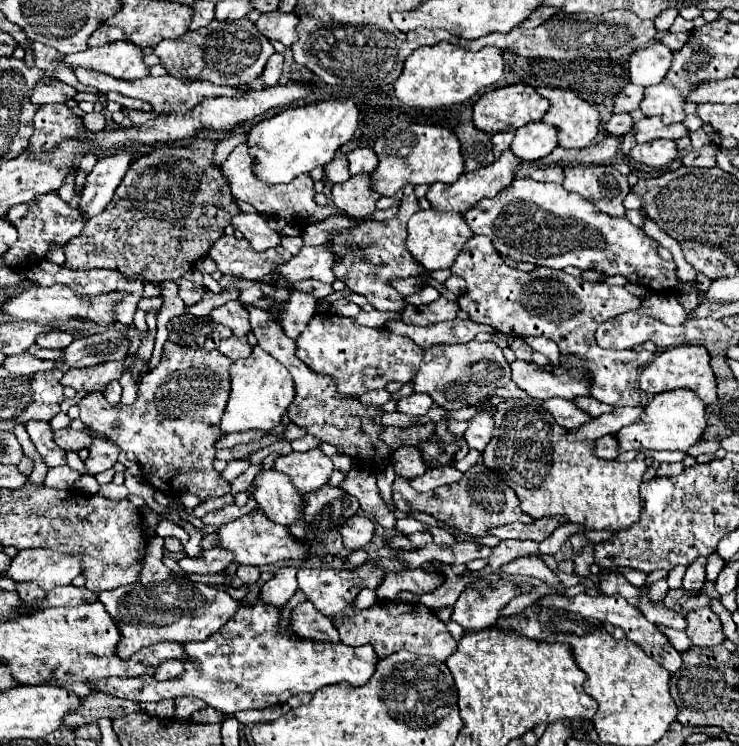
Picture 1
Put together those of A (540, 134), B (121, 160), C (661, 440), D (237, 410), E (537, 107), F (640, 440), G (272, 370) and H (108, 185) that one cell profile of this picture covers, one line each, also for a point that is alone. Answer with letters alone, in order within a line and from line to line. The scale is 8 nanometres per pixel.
A
B H
C F
D G
E

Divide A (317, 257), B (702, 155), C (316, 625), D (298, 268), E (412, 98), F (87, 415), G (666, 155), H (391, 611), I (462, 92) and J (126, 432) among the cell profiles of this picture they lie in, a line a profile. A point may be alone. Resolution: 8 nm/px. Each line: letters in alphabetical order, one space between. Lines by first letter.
A D
B
C
E I
F J
G
H

